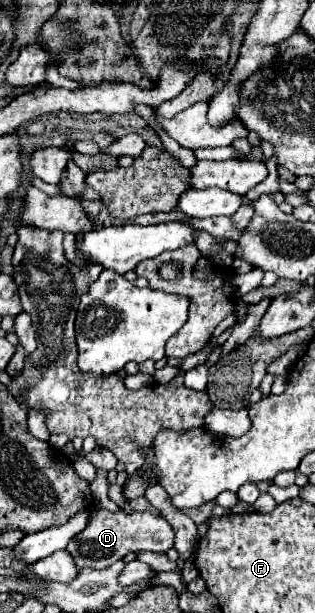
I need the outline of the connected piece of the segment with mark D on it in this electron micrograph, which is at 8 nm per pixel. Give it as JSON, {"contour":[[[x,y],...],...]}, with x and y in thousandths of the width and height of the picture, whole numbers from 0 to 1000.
{"contour":[[[314,827],[289,837],[289,850],[276,850],[276,863],[263,863],[251,876],[232,876],[219,883],[213,899],[225,902],[244,928],[263,928],[263,925],[340,928],[410,899],[530,902],[549,892],[549,883],[556,883],[556,866],[530,853],[530,847],[517,847],[511,840],[448,837],[448,834],[429,834],[422,840],[397,840],[390,834],[346,837],[340,830]]]}

